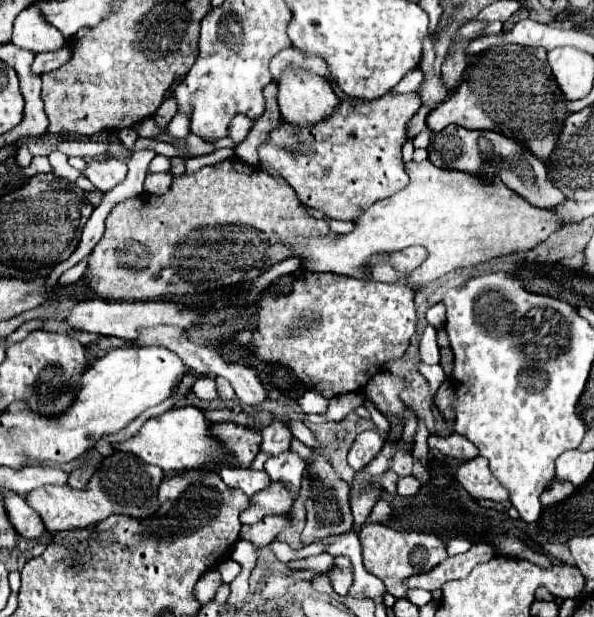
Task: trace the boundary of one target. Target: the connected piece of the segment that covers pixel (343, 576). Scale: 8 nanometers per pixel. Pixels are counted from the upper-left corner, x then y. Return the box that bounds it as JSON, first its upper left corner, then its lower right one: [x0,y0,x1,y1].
[322,556,352,594]

